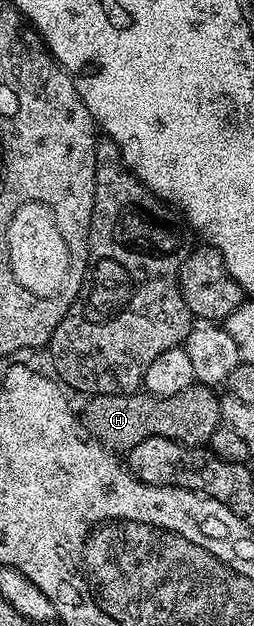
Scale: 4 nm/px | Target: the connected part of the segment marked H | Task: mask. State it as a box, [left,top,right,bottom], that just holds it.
[82,384,221,452]

